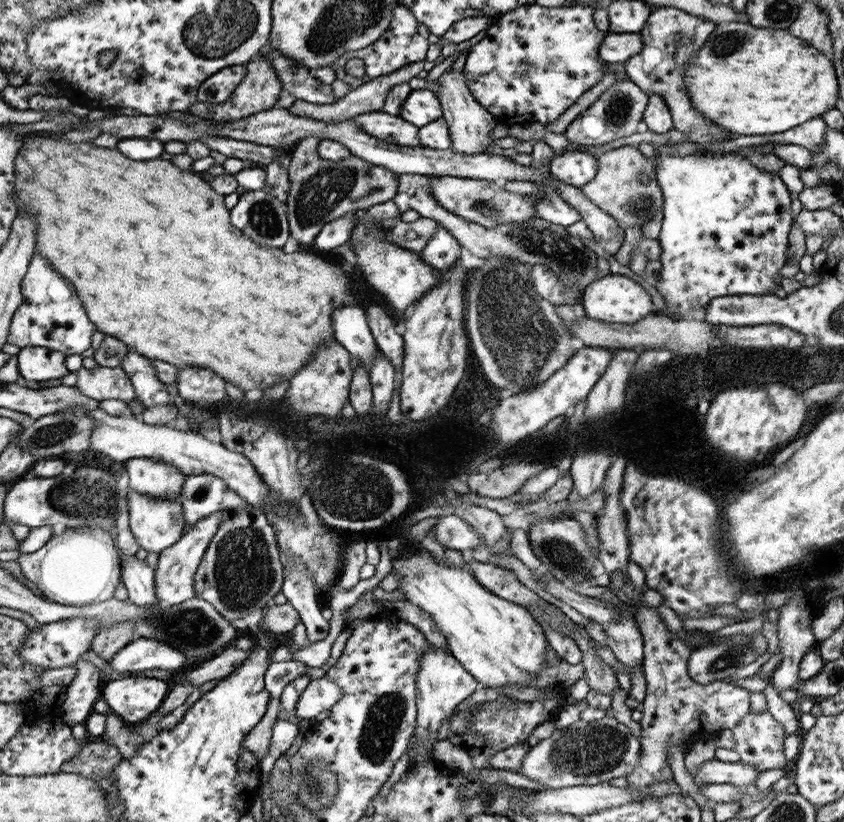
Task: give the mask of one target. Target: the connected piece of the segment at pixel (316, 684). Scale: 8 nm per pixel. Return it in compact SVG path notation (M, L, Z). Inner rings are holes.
M327 675L312 678L300 694L295 706L295 714L301 719L316 718L322 710L331 709L342 698L343 690Z

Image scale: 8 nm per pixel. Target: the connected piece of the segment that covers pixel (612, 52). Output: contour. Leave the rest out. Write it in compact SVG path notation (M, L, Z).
M607 33L607 37L600 45L600 58L605 63L626 63L632 56L642 50L639 33Z

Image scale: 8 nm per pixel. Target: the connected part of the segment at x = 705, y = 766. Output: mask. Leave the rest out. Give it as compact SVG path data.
M716 758L702 763L696 773L696 783L733 784L734 786L752 786L756 784L759 770L755 766L742 762L722 762Z

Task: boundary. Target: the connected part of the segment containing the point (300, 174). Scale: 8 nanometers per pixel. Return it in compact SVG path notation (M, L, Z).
M310 136L299 140L288 150L290 190L286 205L289 236L302 244L313 244L313 240L328 222L342 218L349 212L367 210L373 205L394 200L398 194L397 173L382 165L372 164L352 154L337 161L320 158L317 146L322 139L324 137Z

